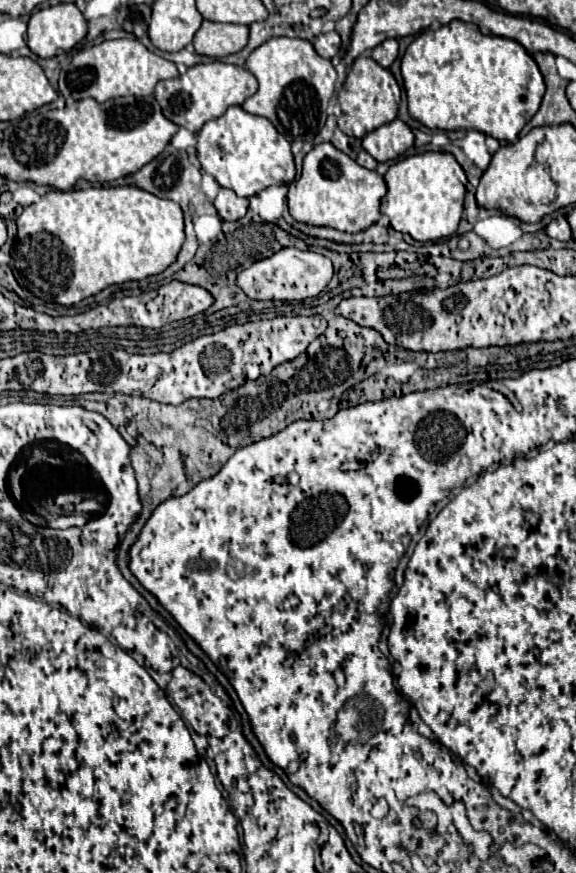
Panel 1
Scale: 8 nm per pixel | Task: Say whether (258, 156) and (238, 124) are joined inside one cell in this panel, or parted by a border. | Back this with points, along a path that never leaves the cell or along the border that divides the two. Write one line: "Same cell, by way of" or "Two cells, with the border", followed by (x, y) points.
Same cell, by way of (249, 138)

